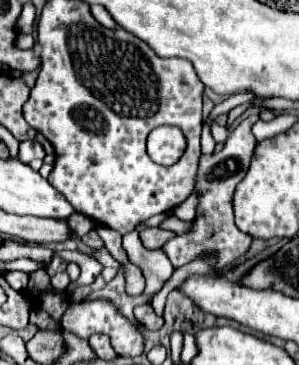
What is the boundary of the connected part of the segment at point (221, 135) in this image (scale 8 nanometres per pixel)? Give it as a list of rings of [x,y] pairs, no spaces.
[[[204,117],[202,123],[208,123],[208,125],[210,125],[210,133],[212,133],[212,137],[216,139],[216,143],[224,143],[224,141],[226,141],[226,137],[228,137],[228,129],[226,129],[226,127],[220,127],[218,123],[210,121],[208,117]]]

